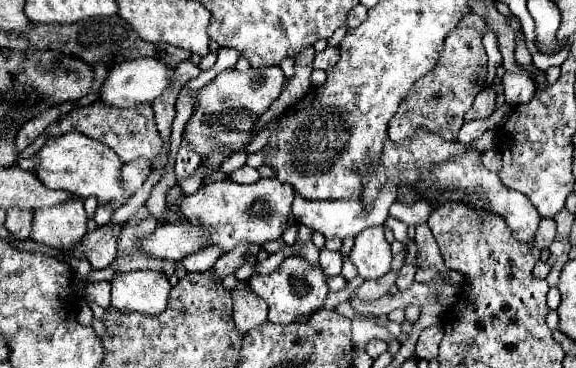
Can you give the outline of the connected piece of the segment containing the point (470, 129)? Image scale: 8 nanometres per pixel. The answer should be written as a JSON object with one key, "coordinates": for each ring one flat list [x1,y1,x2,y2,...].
{"coordinates":[[507,104,507,106,503,106,501,110,497,110,497,112,495,112,495,116,489,116,489,118,485,118,485,120,473,120,473,122,465,122,465,124,461,126,461,130,459,130,457,142,465,144,465,146,473,144,473,140,481,138,485,130,493,130,493,128,497,128,497,124,506,122,507,116,509,116,512,111,513,107]]}

